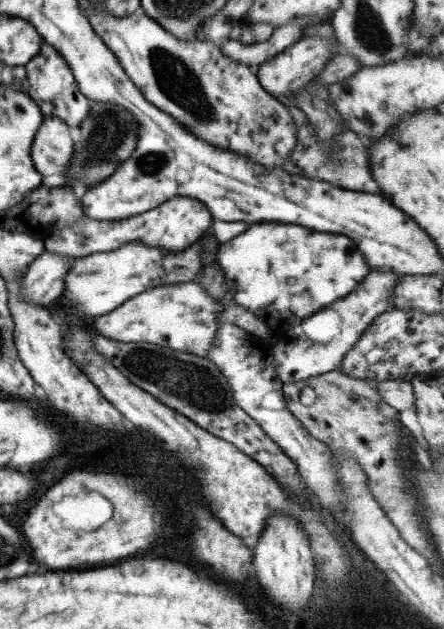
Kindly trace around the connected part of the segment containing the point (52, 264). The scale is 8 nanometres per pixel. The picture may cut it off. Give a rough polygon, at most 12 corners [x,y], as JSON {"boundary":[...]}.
{"boundary":[[43,250],[19,299],[48,308],[62,293],[70,255]]}

